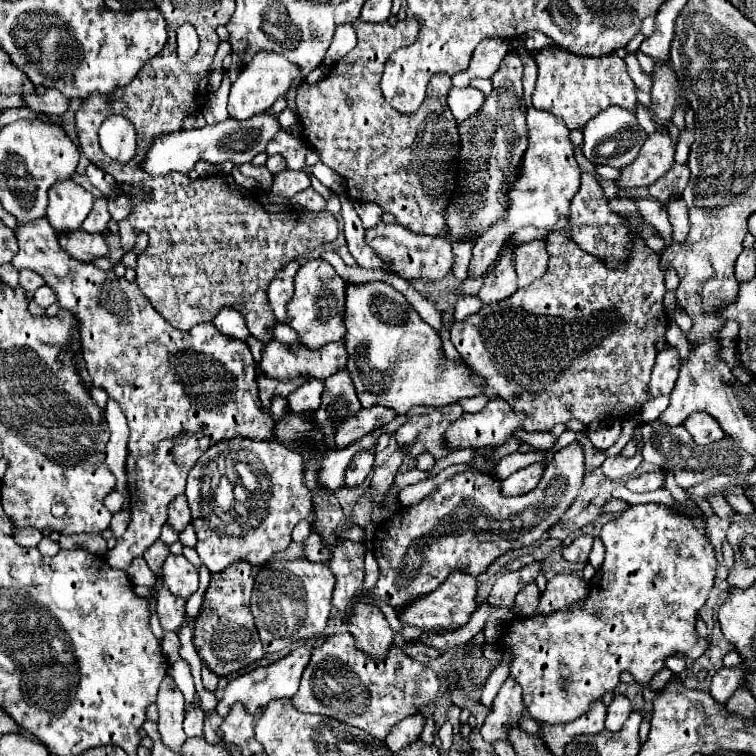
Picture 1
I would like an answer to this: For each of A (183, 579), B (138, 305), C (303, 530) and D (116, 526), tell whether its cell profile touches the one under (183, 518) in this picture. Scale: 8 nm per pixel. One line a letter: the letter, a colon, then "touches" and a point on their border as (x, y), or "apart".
A: apart
B: touches (169, 503)
C: apart
D: apart

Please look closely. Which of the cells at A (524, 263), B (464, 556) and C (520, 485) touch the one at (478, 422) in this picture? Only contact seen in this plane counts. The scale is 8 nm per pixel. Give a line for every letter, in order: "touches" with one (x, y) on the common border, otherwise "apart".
A: apart
B: apart
C: apart

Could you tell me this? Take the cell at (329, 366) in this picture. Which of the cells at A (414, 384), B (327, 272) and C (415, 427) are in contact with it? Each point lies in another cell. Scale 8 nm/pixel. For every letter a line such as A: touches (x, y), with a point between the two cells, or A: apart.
A: touches (347, 352)
B: touches (322, 346)
C: apart

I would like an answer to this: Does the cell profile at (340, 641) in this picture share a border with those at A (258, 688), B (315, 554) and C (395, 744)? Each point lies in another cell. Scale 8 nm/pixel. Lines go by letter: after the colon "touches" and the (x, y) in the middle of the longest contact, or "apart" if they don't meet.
A: touches (307, 665)
B: apart
C: touches (399, 721)

